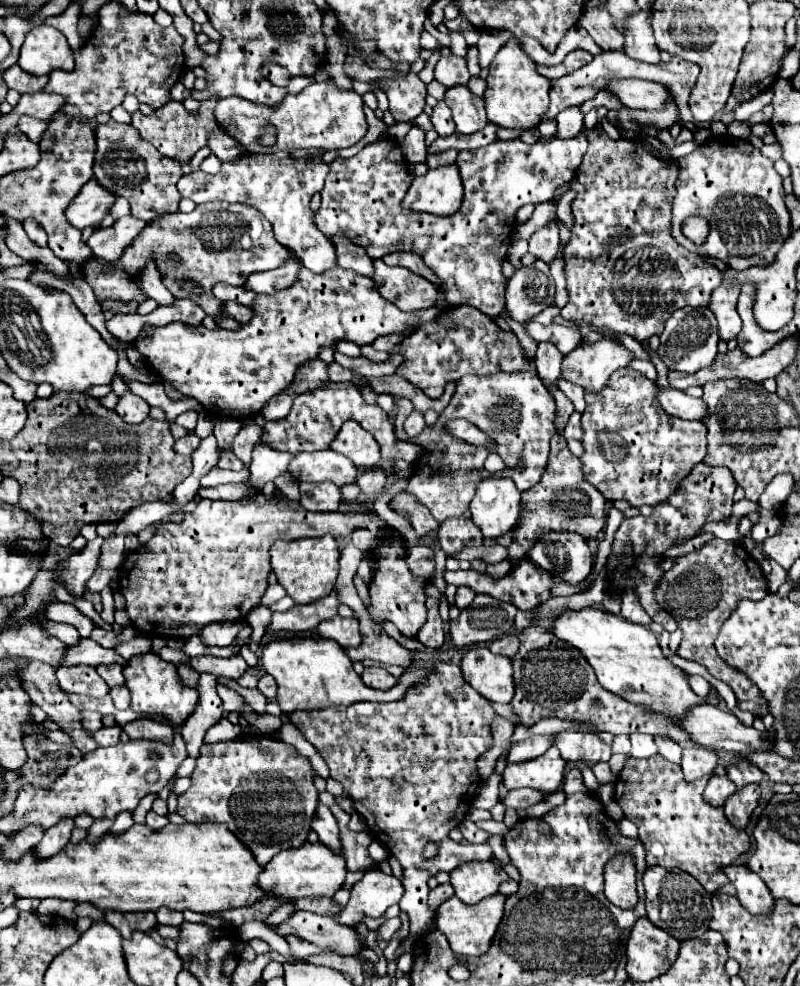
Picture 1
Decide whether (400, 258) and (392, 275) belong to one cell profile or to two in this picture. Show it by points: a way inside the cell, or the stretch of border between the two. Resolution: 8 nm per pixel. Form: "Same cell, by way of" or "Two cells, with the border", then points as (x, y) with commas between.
Two cells, with the border (382, 259), (388, 266), (407, 268), (413, 273), (427, 278), (437, 287)

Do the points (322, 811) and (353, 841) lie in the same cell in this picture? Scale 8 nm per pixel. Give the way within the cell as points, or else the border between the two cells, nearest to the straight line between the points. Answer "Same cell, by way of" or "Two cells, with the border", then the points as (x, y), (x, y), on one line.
Two cells, with the border (329, 807), (338, 823), (342, 850)

